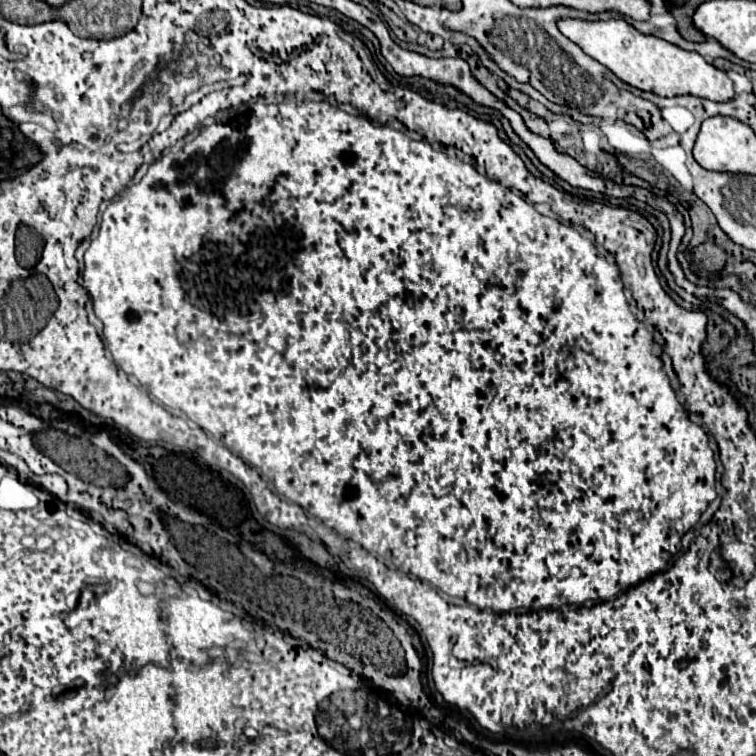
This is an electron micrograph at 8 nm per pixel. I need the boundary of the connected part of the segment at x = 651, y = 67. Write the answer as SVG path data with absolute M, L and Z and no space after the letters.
M562 19L558 21L558 29L584 53L610 69L620 81L636 87L640 91L650 91L658 97L676 97L676 95L694 95L702 99L710 99L716 103L730 101L734 97L732 81L726 71L720 71L706 63L698 53L684 51L676 45L666 43L654 35L642 35L624 19L608 19L608 21L580 21L580 19Z

